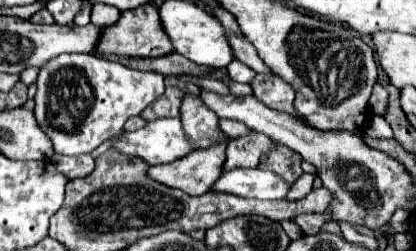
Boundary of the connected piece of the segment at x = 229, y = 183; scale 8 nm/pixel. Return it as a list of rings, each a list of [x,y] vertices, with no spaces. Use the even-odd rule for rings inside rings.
[[[232,169],[220,173],[212,185],[216,193],[232,193],[248,199],[284,199],[290,191],[286,181],[262,169]]]

